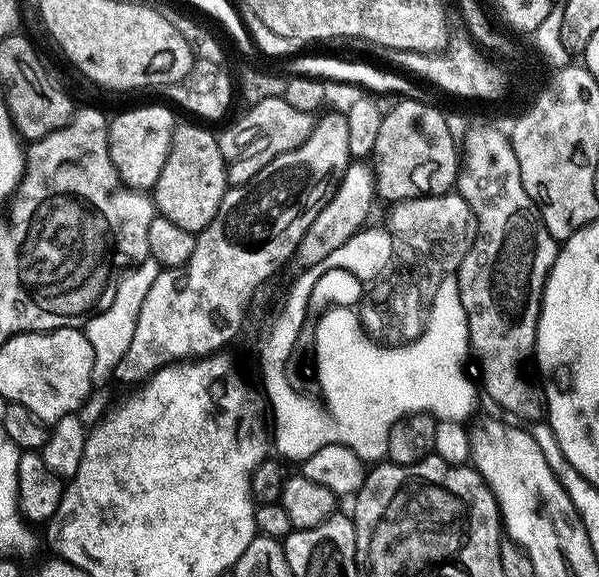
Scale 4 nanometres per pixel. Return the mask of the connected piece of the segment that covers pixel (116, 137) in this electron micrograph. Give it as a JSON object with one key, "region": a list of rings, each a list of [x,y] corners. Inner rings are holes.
{"region":[[[154,103],[151,107],[134,107],[131,111],[122,111],[115,119],[113,116],[109,124],[108,149],[112,165],[116,165],[116,173],[125,186],[133,187],[135,191],[149,192],[160,177],[160,169],[164,169],[164,161],[168,161],[176,118],[168,108]]]}

